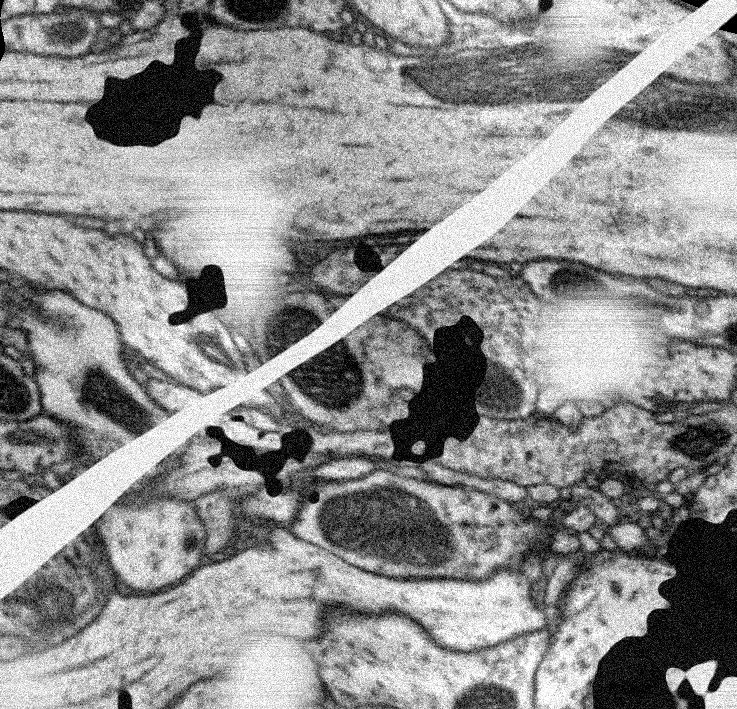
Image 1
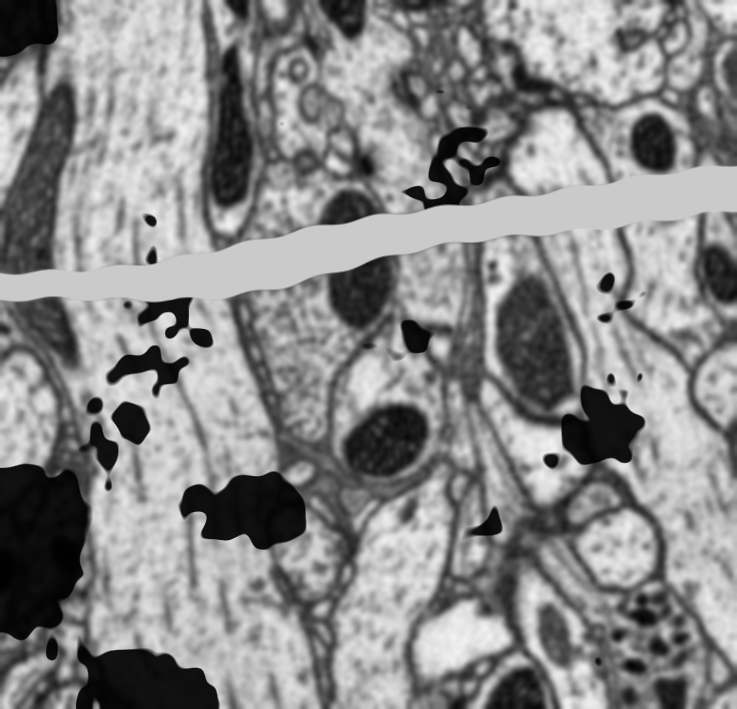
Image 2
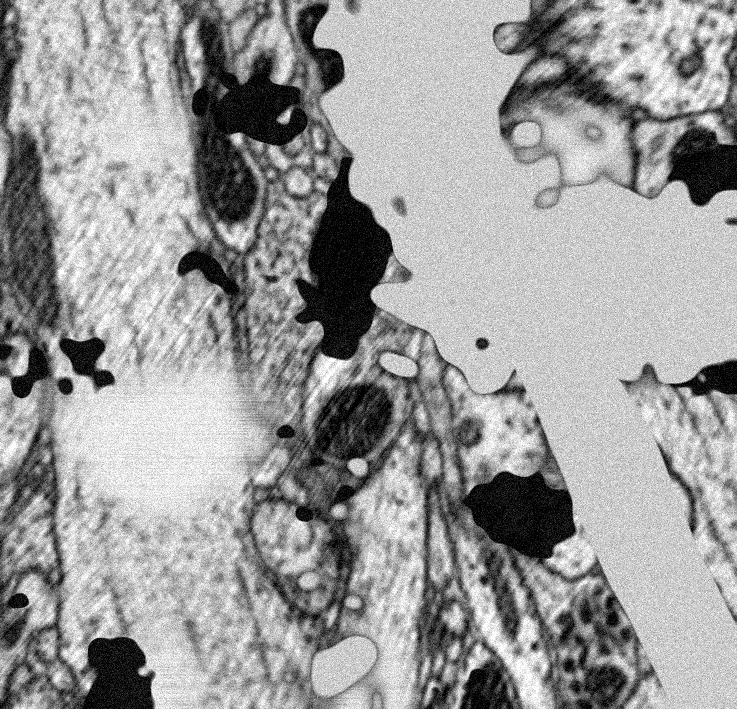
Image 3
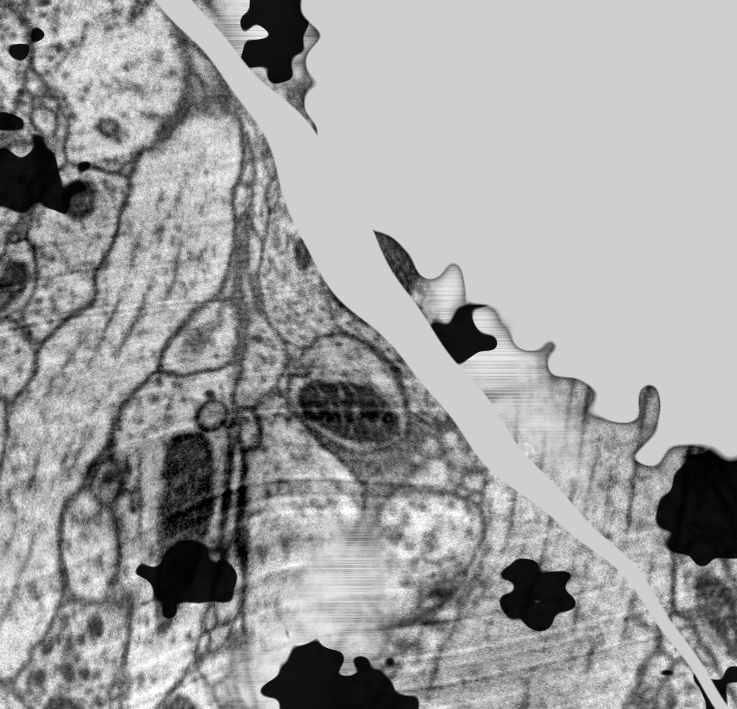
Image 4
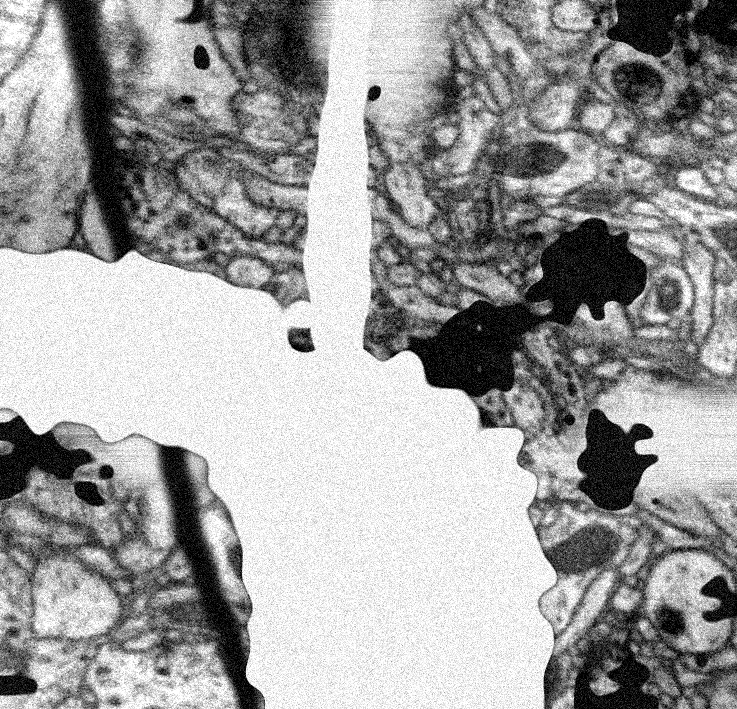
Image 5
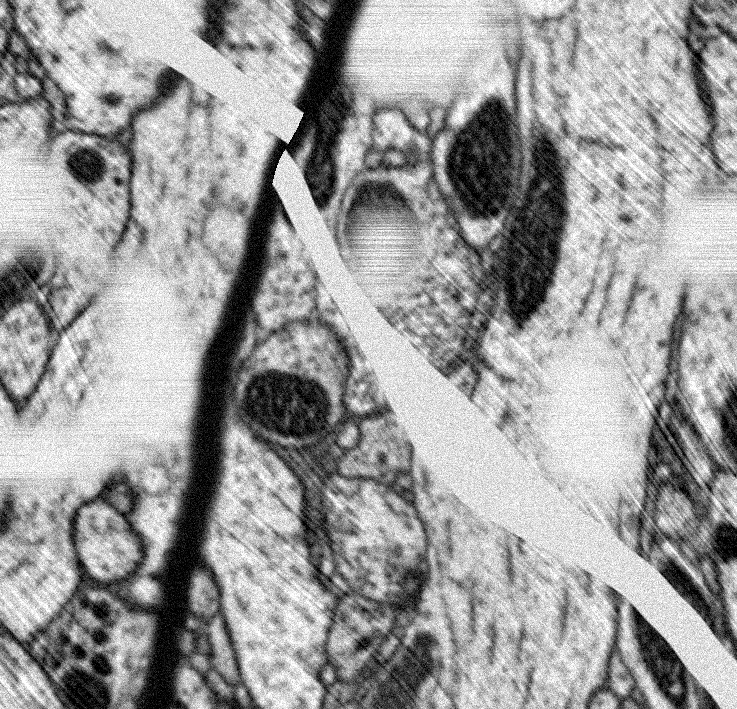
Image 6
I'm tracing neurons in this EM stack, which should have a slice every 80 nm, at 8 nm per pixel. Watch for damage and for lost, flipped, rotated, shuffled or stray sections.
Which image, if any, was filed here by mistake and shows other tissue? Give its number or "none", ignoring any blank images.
5

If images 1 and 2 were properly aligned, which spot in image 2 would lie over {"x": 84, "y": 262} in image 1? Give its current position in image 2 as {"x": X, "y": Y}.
{"x": 359, "y": 655}

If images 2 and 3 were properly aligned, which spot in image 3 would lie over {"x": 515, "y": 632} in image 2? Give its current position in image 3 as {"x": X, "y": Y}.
{"x": 483, "y": 624}

